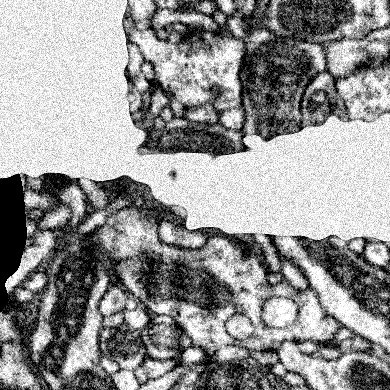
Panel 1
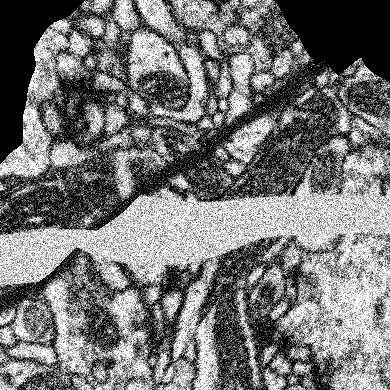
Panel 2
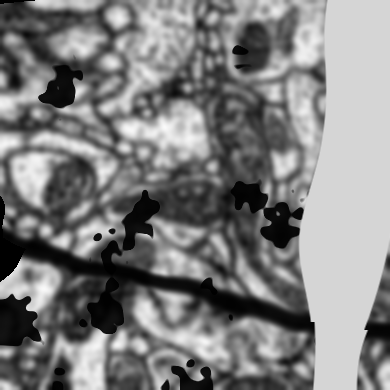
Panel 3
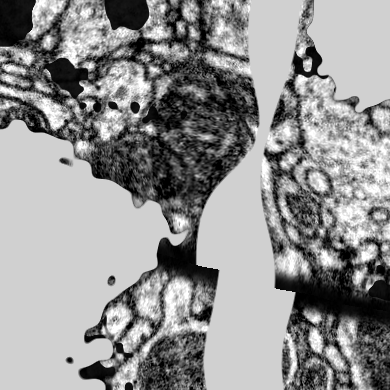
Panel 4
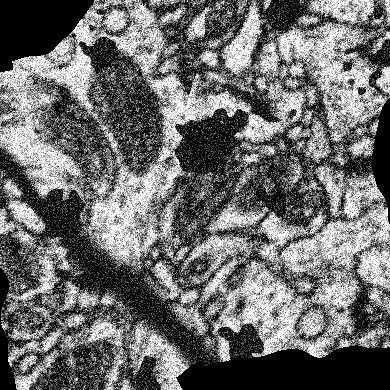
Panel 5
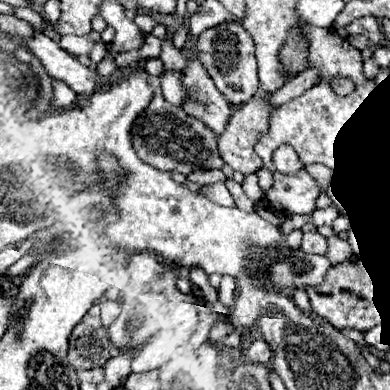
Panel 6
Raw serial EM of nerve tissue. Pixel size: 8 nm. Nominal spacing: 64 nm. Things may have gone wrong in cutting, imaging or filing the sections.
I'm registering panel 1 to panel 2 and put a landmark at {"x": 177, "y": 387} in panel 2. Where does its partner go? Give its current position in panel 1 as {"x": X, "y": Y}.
{"x": 307, "y": 315}

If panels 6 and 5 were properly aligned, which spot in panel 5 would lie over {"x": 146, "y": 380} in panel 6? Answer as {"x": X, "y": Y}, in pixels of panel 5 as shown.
{"x": 7, "y": 221}

